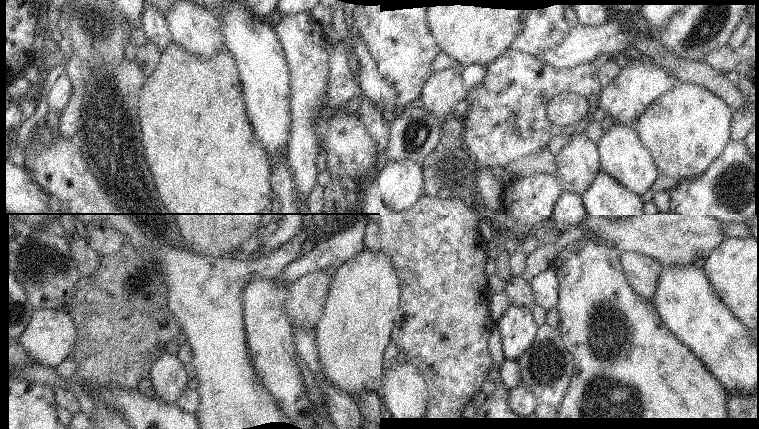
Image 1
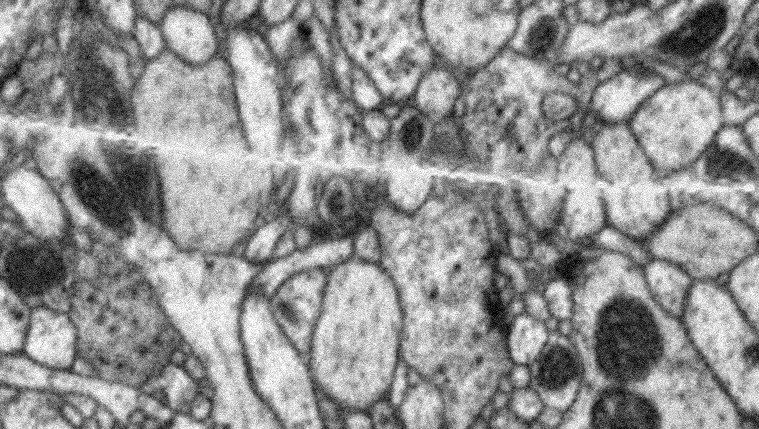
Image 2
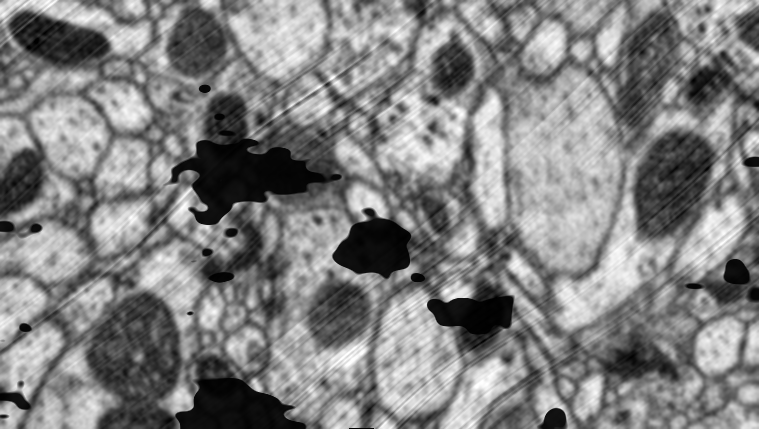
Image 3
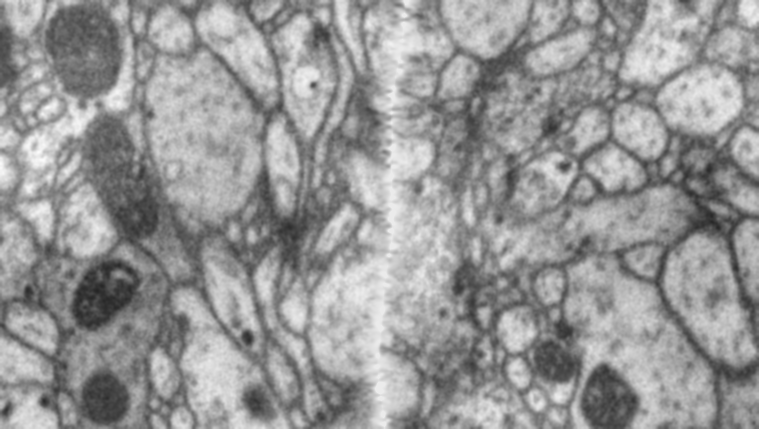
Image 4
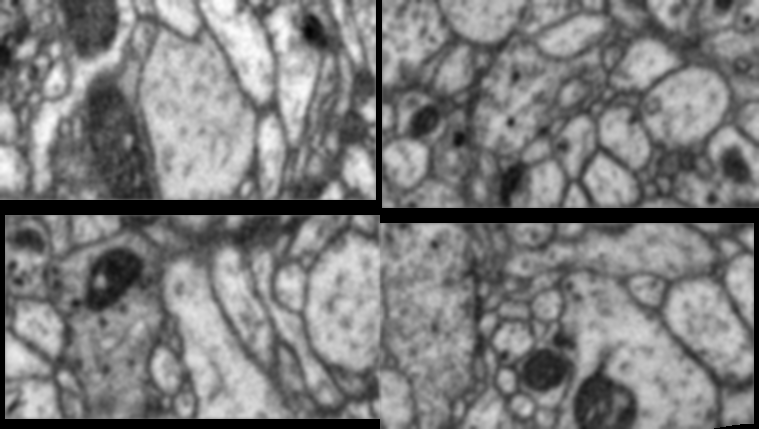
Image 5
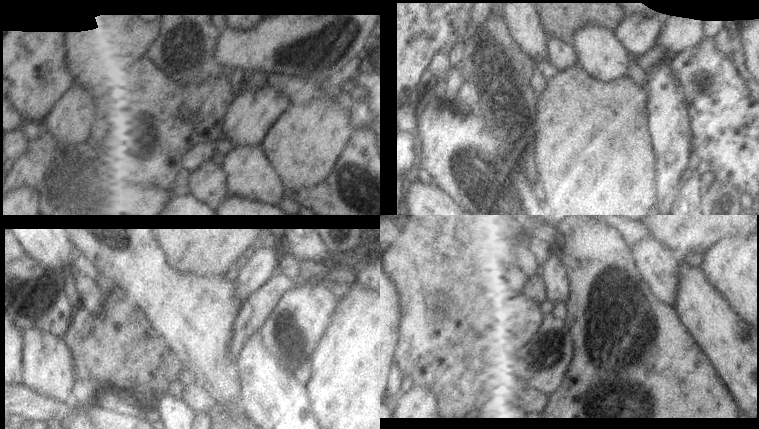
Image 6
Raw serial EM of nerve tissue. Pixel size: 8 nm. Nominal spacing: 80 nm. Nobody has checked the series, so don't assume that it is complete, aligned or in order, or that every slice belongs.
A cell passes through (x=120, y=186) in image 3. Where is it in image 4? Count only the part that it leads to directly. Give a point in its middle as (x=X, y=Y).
(x=637, y=128)

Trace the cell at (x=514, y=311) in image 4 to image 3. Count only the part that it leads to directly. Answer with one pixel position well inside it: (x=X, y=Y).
(x=248, y=346)

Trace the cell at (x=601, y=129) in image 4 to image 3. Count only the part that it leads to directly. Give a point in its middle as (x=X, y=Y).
(x=165, y=172)

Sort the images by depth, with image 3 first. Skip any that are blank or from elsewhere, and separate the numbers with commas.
3, 6, 2, 1, 5, 4

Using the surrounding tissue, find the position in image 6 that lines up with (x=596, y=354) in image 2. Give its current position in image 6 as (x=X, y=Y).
(x=587, y=334)

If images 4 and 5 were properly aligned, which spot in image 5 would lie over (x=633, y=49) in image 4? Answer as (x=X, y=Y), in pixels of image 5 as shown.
(x=627, y=44)

